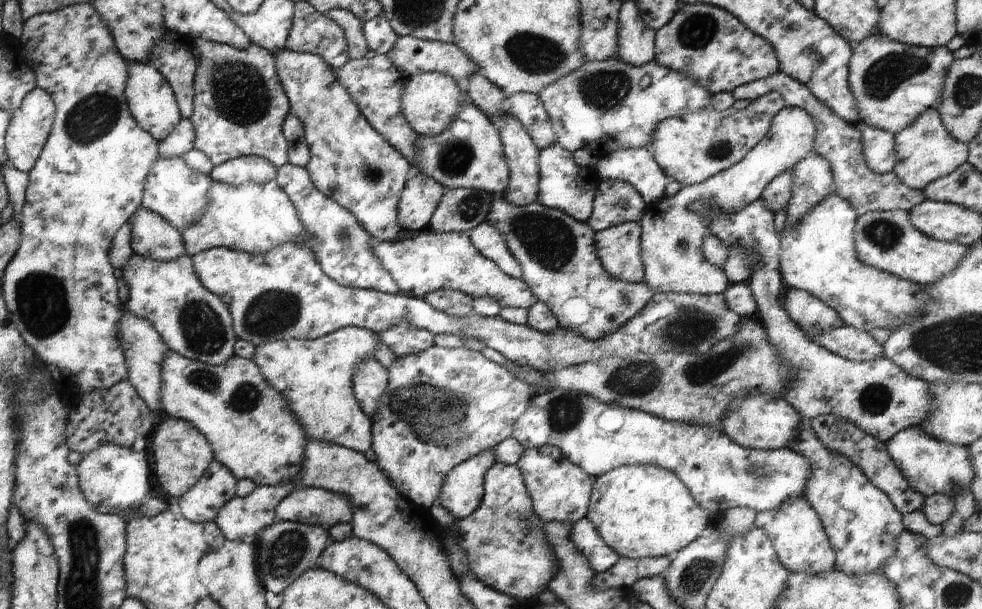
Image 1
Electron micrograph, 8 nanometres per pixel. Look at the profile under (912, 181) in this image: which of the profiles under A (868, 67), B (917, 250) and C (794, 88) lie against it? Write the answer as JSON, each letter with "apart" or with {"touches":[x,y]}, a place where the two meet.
{"A":{"touches":[914,119]},"B":"apart","C":{"touches":[903,184]}}

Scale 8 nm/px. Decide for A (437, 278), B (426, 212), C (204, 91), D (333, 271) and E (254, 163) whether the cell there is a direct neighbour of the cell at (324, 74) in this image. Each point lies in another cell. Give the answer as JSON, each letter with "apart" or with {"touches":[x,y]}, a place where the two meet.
{"A":{"touches":[384,240]},"B":{"touches":[398,200]},"C":{"touches":[281,85]},"D":{"touches":[320,191]},"E":"apart"}

